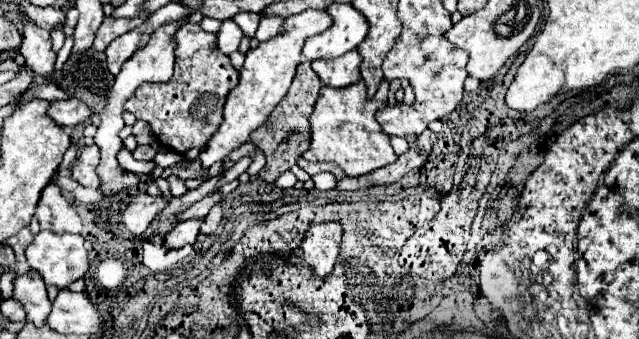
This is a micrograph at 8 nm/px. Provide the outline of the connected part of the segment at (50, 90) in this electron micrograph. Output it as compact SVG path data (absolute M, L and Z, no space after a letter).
M42 85L42 87L34 87L34 89L30 89L24 97L22 97L22 101L24 99L30 99L30 97L42 97L42 99L48 99L48 101L54 101L54 99L70 99L70 95L66 93L66 91L62 91L60 87L56 87L56 85Z

